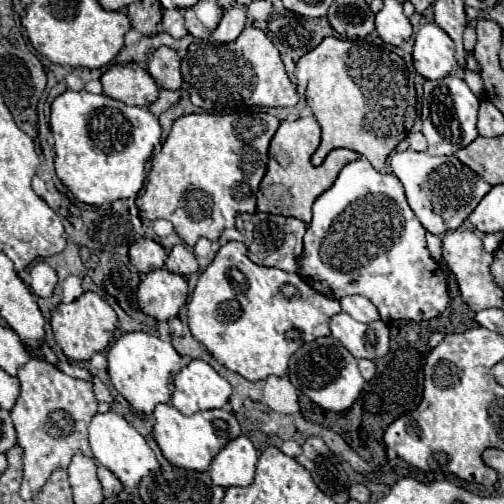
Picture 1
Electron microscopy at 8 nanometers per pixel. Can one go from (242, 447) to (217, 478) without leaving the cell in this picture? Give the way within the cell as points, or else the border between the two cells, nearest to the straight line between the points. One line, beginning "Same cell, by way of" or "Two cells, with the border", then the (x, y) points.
Same cell, by way of (224, 458)

